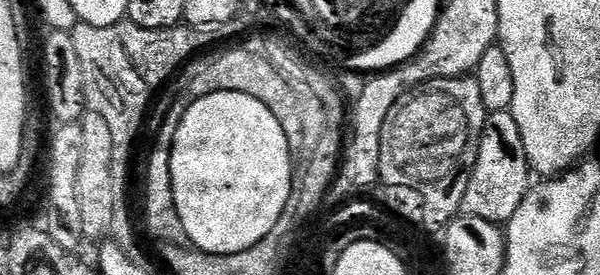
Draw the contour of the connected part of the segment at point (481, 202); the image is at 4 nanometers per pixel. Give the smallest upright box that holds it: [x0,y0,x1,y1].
[462,113,532,223]

